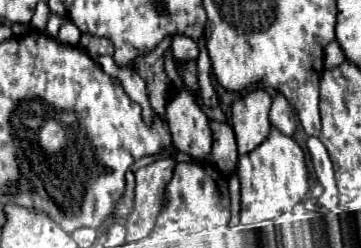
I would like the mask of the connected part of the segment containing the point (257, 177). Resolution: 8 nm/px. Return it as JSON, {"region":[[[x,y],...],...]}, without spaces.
{"region":[[[276,128],[270,130],[268,138],[256,150],[238,158],[238,178],[242,186],[240,224],[272,220],[292,210],[308,194],[308,170],[304,162],[304,152],[294,142],[294,138],[284,136]]]}

